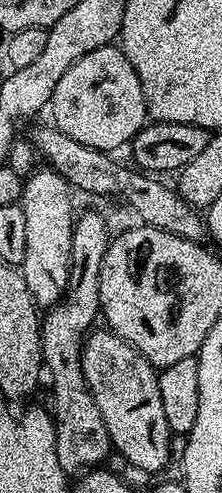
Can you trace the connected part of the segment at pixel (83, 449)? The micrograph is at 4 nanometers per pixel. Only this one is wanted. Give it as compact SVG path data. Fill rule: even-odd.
M85 213L76 218L73 223L73 234L71 235L71 263L69 264L69 282L65 288L65 296L57 302L56 305L50 305L44 310L43 316L40 318L41 323L41 360L44 368L47 370L47 377L49 373L49 381L53 384L53 405L51 404L51 416L53 419L53 426L55 427L55 455L59 455L59 467L67 475L80 475L88 470L98 468L110 456L111 442L109 439L109 432L103 423L103 415L99 415L99 407L95 407L95 399L93 392L87 387L85 376L83 375L83 367L81 366L81 346L84 345L87 334L90 332L93 320L98 320L101 312L101 300L99 299L99 271L101 270L101 260L107 251L111 240L111 232L109 233L109 225L105 222L105 217L101 213Z

